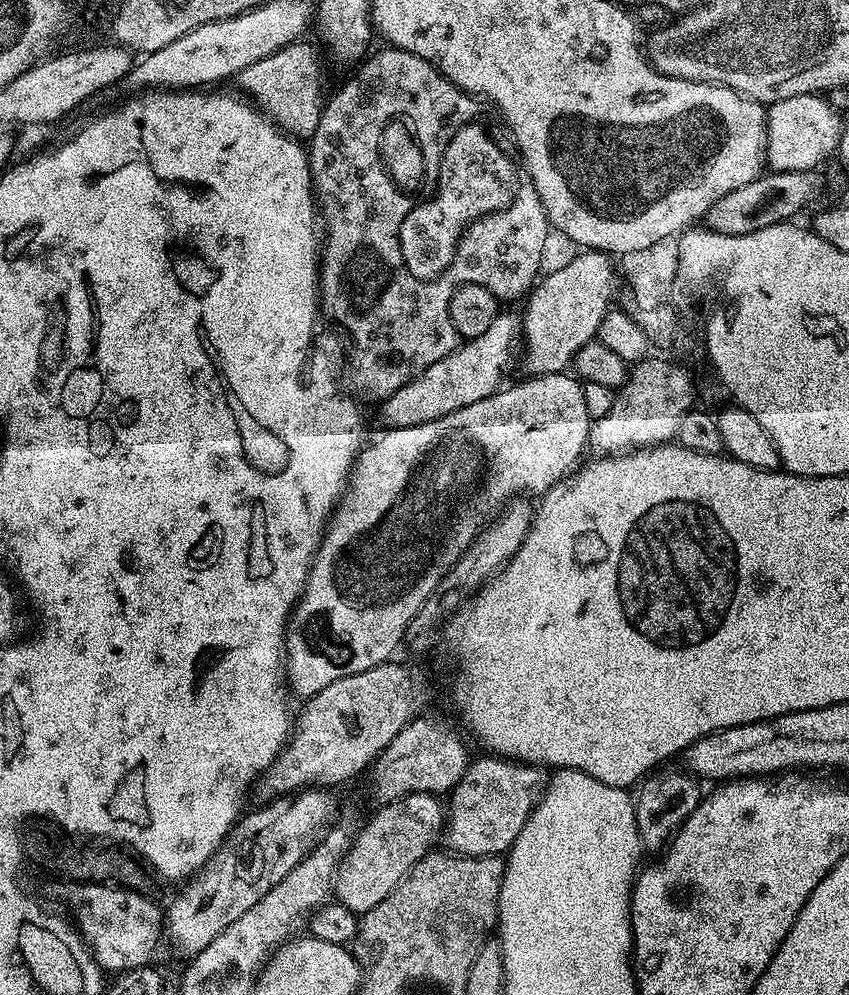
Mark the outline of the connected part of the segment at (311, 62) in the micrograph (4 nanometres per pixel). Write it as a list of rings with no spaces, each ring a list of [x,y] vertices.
[[[304,43],[288,44],[282,50],[262,58],[262,62],[246,66],[246,70],[242,70],[234,77],[234,84],[241,88],[237,89],[251,97],[256,107],[272,123],[279,124],[281,129],[293,138],[312,137],[326,100],[324,64],[320,61],[321,49]]]

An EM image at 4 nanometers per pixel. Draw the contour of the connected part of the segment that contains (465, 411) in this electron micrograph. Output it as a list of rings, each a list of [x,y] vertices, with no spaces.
[[[555,372],[549,376],[533,376],[524,378],[521,384],[513,388],[505,387],[482,398],[482,402],[474,402],[457,412],[446,414],[434,422],[422,422],[409,428],[389,427],[376,441],[365,447],[357,457],[356,466],[352,470],[342,502],[336,505],[336,511],[321,539],[320,549],[312,559],[312,569],[308,571],[308,580],[304,583],[304,593],[296,602],[288,622],[286,633],[286,684],[293,693],[307,698],[325,690],[332,682],[337,682],[346,675],[354,675],[370,670],[379,664],[393,659],[392,651],[405,639],[408,623],[418,614],[420,607],[435,592],[444,575],[450,572],[458,558],[466,554],[468,547],[476,541],[476,537],[484,531],[486,525],[501,511],[502,506],[511,496],[519,492],[537,492],[543,494],[554,485],[565,479],[581,463],[580,455],[588,448],[588,430],[590,421],[586,410],[584,384],[575,375]]]

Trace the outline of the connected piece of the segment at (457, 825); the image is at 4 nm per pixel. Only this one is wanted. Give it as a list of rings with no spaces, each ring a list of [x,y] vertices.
[[[484,754],[481,760],[473,759],[468,765],[466,774],[462,774],[462,778],[456,783],[456,787],[452,789],[450,793],[450,799],[452,799],[452,808],[450,804],[450,811],[446,816],[446,823],[442,829],[442,840],[445,840],[447,847],[451,849],[453,853],[461,856],[500,856],[507,853],[508,849],[512,847],[514,838],[518,838],[518,834],[522,830],[522,826],[526,826],[526,822],[530,818],[530,814],[536,809],[536,803],[544,795],[544,789],[546,787],[546,772],[543,767],[534,764],[525,764],[518,760],[510,760],[503,756],[497,756],[495,754]]]

